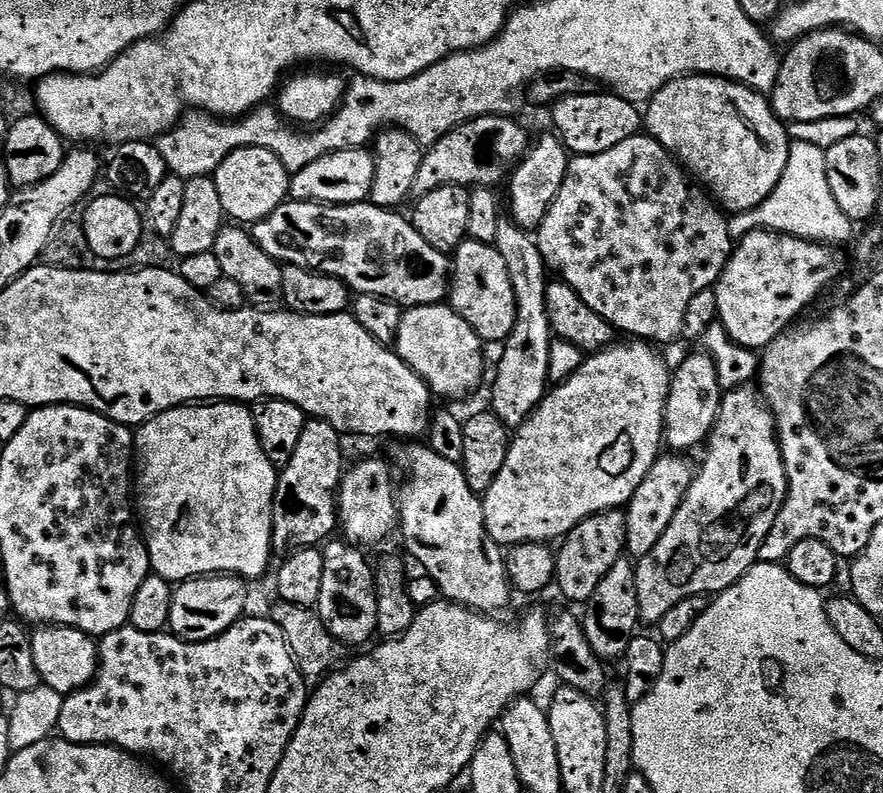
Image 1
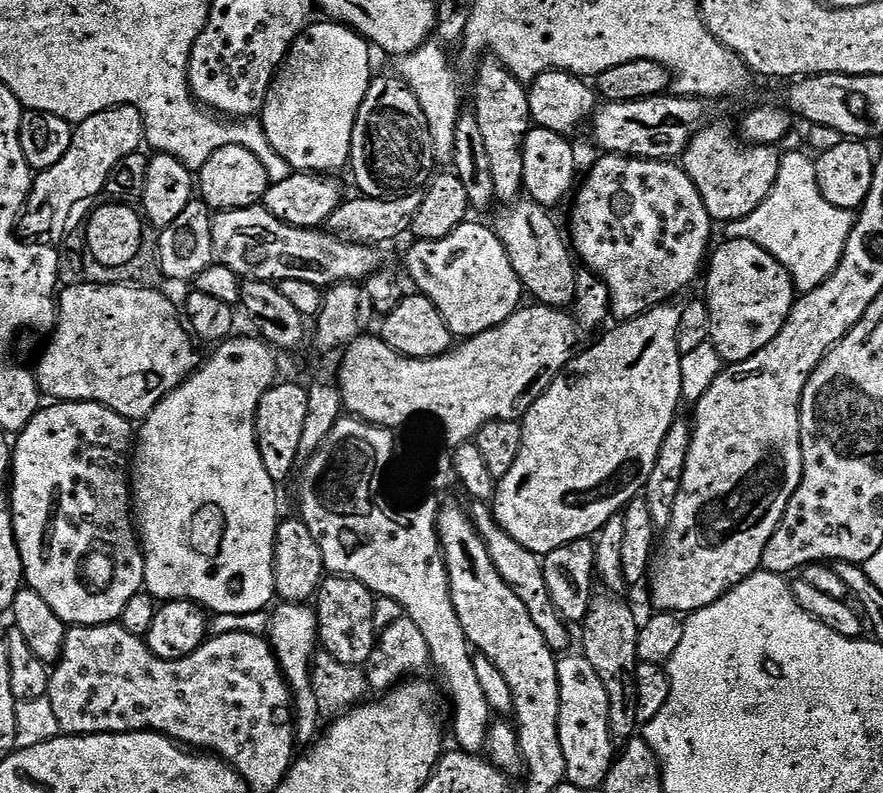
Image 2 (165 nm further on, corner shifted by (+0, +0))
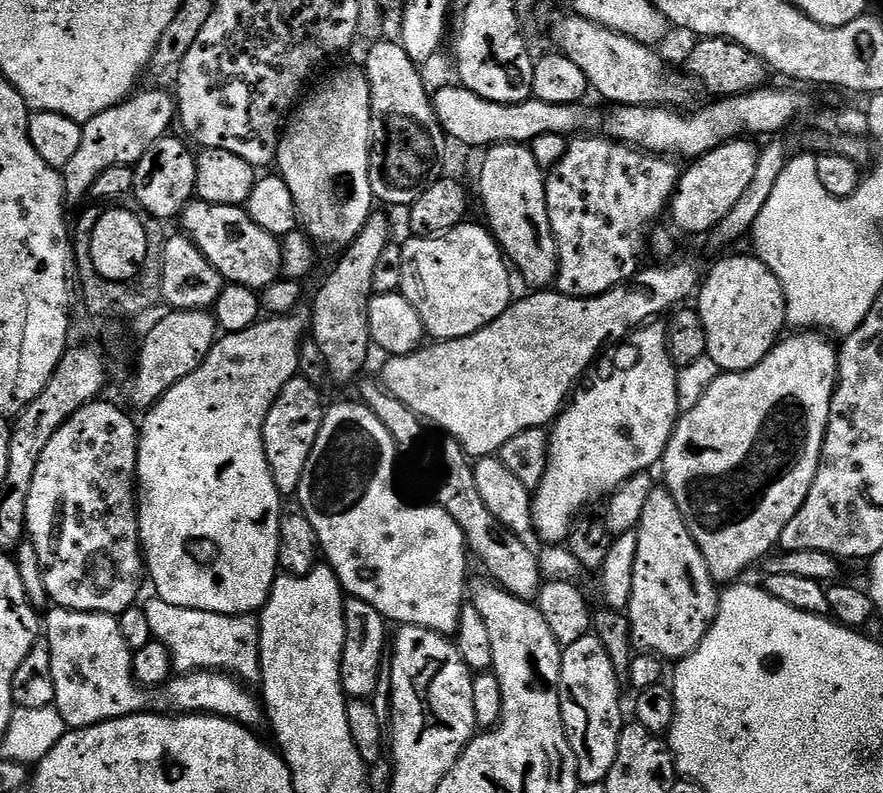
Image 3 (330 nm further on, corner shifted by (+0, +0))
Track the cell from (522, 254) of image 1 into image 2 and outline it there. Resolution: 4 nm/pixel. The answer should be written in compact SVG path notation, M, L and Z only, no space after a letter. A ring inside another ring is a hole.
M491 62L476 76L476 109L474 115L490 157L490 175L494 194L501 205L507 206L521 199L524 192L522 178L522 150L528 129L533 127L528 101L528 88L499 62Z

